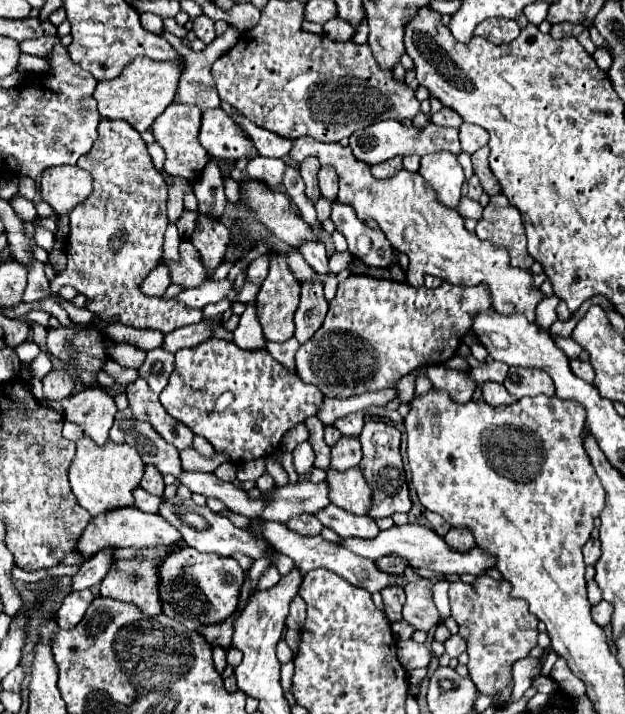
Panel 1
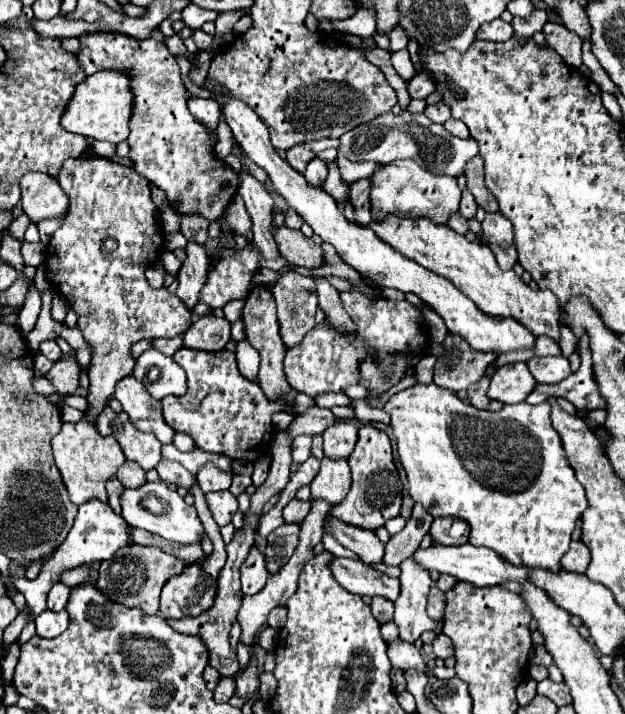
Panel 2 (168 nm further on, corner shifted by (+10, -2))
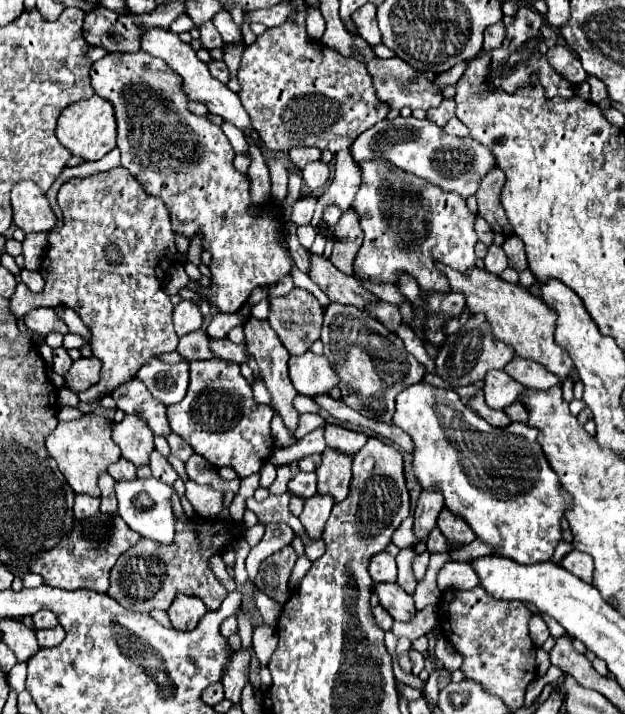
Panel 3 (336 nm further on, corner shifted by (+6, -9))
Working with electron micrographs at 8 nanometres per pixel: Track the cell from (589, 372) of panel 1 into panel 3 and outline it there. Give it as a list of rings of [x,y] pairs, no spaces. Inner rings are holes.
[[[518,356],[512,358],[512,362],[508,362],[508,366],[504,370],[512,378],[516,378],[520,384],[524,384],[526,388],[532,388],[532,390],[548,390],[554,386],[562,386],[562,380],[556,374],[552,374],[538,362],[522,360]]]

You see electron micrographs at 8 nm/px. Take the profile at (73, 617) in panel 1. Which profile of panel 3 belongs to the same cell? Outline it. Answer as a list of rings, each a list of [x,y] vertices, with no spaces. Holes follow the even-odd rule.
[[[58,624],[54,628],[44,628],[44,630],[36,630],[36,638],[38,638],[38,646],[42,648],[52,648],[58,646],[64,638],[66,638],[66,630]]]

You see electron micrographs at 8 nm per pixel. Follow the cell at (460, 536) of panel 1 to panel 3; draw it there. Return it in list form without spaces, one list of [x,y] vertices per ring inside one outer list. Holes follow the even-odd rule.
[[[442,510],[438,516],[438,528],[446,536],[446,540],[454,546],[466,546],[472,540],[476,540],[476,534],[472,534],[472,528],[454,514],[448,514],[448,510]]]

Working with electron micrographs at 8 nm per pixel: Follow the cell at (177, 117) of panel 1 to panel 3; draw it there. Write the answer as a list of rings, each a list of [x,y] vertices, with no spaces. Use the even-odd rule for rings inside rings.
[[[142,50],[136,54],[110,52],[102,60],[92,64],[90,80],[96,94],[102,94],[102,98],[110,98],[116,110],[122,166],[130,170],[130,174],[144,186],[148,194],[158,196],[166,204],[174,232],[180,232],[188,238],[202,234],[204,250],[212,252],[212,262],[208,266],[212,272],[210,286],[202,288],[199,282],[190,280],[188,288],[196,291],[210,306],[216,306],[220,312],[238,312],[256,286],[272,286],[290,272],[292,264],[286,256],[286,244],[278,242],[278,234],[284,232],[278,204],[266,204],[268,208],[262,208],[258,216],[248,214],[250,182],[232,166],[236,154],[226,134],[208,118],[198,118],[188,112],[188,96],[184,92],[182,78],[178,78],[176,72],[162,58],[154,58],[150,54],[144,54]]]

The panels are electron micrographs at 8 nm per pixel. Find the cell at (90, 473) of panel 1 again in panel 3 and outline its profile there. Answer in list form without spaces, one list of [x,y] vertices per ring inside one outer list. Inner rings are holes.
[[[86,414],[84,418],[72,422],[60,422],[56,430],[46,438],[46,448],[48,454],[58,462],[58,468],[64,474],[70,488],[76,494],[88,494],[94,498],[100,496],[98,488],[100,474],[104,474],[108,466],[116,464],[122,458],[120,448],[112,440],[112,432],[108,430],[108,420],[96,414]]]

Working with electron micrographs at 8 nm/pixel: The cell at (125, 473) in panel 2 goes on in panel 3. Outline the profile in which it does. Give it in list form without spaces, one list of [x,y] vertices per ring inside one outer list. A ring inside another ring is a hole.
[[[124,460],[118,462],[118,464],[112,464],[108,468],[108,474],[114,478],[114,480],[134,480],[136,478],[136,466],[132,466],[132,462]]]

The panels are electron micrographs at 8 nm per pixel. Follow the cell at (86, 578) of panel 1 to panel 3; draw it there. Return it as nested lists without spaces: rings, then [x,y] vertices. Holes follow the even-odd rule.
[[[42,610],[42,612],[34,614],[34,624],[36,624],[36,628],[50,628],[50,626],[58,624],[58,618],[52,610]]]

